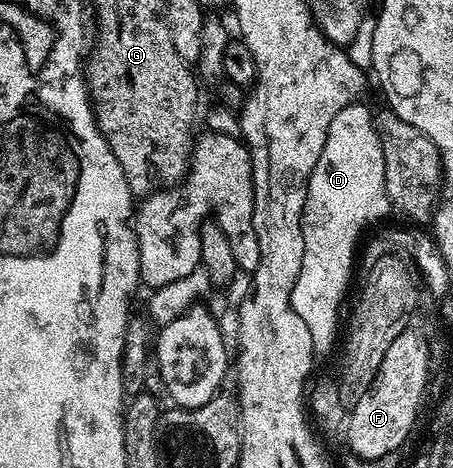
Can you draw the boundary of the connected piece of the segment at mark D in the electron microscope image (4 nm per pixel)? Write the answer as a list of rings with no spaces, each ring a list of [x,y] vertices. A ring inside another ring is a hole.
[[[354,104],[343,108],[335,120],[331,120],[327,140],[323,144],[323,152],[315,164],[309,177],[309,191],[305,201],[305,211],[301,217],[303,224],[303,268],[299,268],[299,280],[295,280],[295,288],[291,292],[293,311],[307,324],[307,332],[311,332],[314,355],[329,354],[333,350],[333,341],[337,338],[337,309],[345,298],[345,289],[351,286],[351,275],[355,270],[355,254],[357,237],[364,226],[377,222],[391,214],[391,205],[384,187],[383,150],[379,136],[376,134],[374,111],[369,111],[362,104]]]

